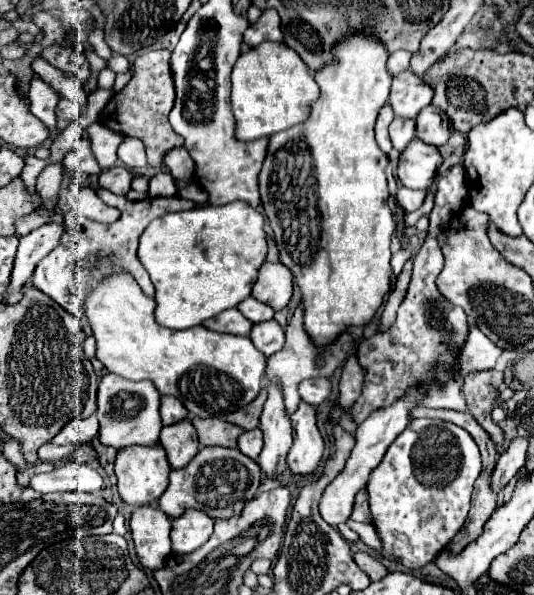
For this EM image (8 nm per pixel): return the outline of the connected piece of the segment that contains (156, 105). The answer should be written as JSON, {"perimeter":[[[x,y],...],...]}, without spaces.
{"perimeter":[[[167,49],[163,51],[151,51],[145,55],[139,55],[133,63],[133,77],[125,85],[123,91],[115,93],[109,105],[105,105],[101,113],[101,123],[113,129],[115,133],[127,135],[141,139],[147,149],[147,163],[151,167],[161,167],[163,165],[163,155],[175,147],[181,147],[181,135],[173,133],[167,115],[173,107],[175,99],[175,89],[173,89],[173,79],[169,73],[169,57],[171,53]]]}

